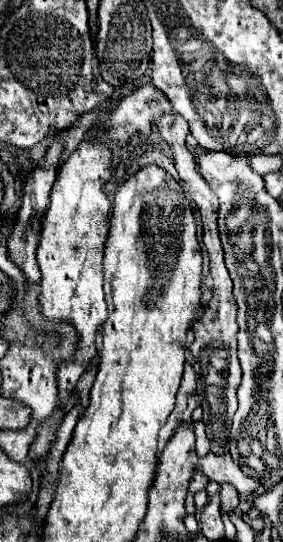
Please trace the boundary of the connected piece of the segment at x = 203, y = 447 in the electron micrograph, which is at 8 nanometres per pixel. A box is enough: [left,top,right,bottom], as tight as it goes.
[194,422,210,456]

